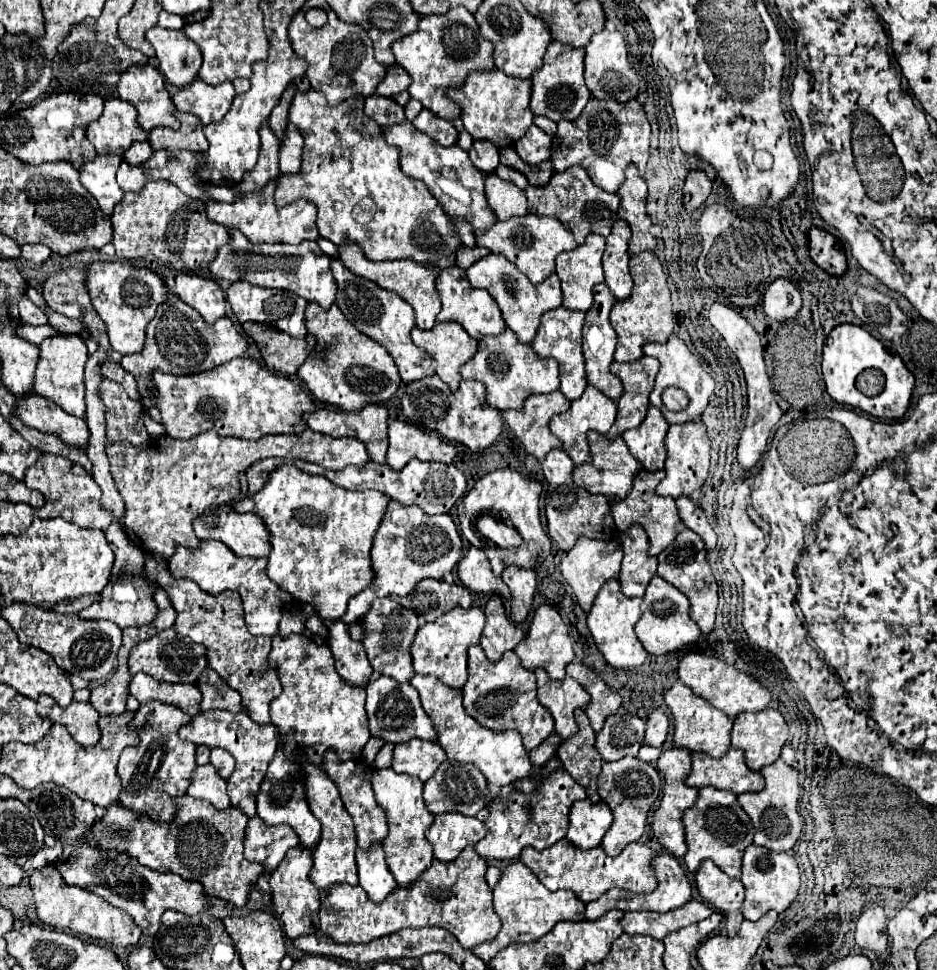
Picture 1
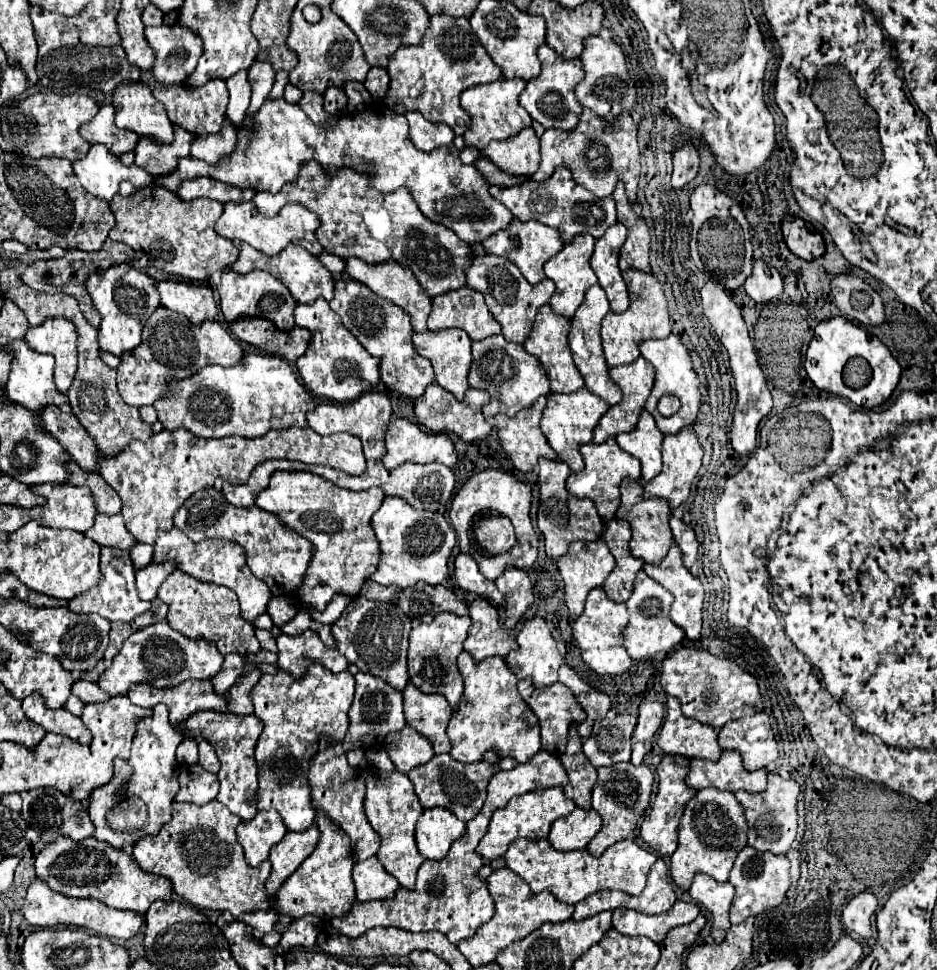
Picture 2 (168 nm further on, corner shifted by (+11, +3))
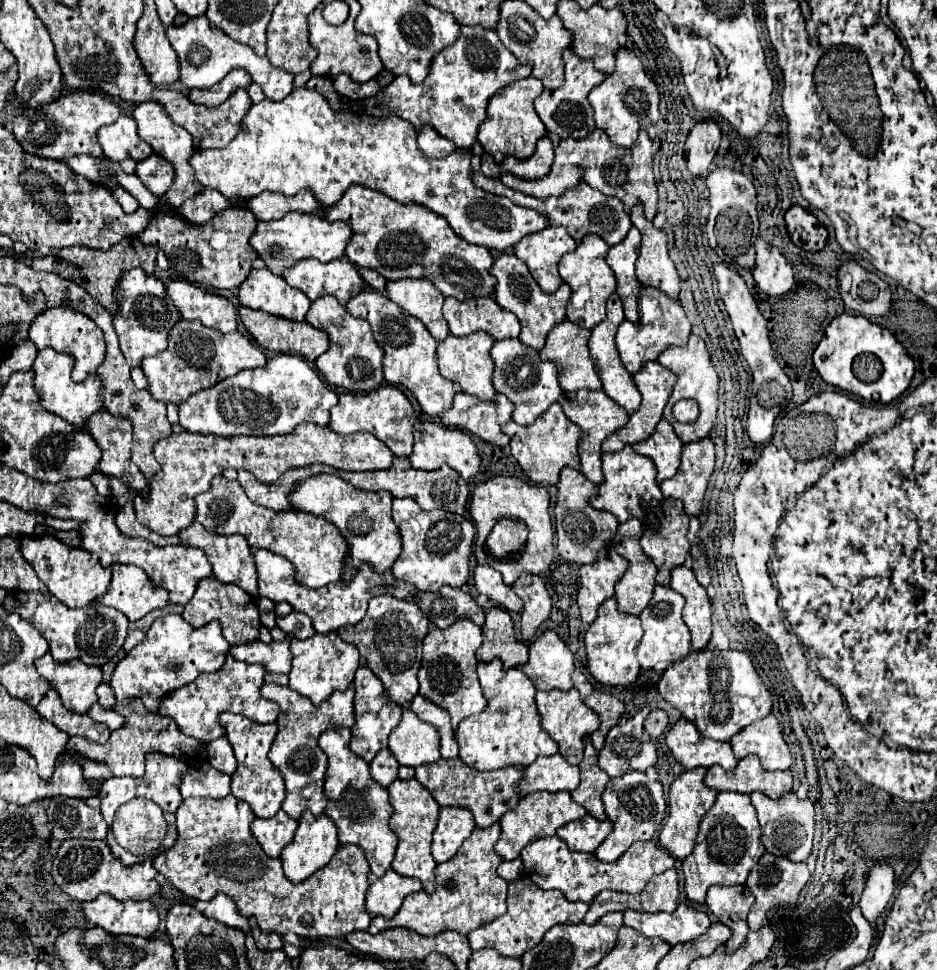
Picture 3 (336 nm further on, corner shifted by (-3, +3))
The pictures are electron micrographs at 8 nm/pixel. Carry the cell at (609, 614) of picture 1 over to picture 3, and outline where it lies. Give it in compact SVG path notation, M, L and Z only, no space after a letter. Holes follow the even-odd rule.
M608 598L598 608L598 618L590 624L584 636L588 670L600 682L608 686L630 686L640 674L640 664L636 660L636 646L642 638L642 624L638 616L620 614L616 608L616 598Z

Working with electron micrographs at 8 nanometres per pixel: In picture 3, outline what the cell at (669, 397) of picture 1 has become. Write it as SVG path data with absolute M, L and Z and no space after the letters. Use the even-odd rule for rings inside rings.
M680 400L674 404L674 418L678 422L684 422L684 424L694 422L698 418L698 414L700 414L700 410L694 400Z

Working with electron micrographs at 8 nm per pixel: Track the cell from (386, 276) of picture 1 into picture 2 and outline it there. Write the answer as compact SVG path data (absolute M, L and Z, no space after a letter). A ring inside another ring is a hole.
M348 258L344 272L352 280L364 282L378 296L382 296L386 300L392 300L396 306L406 310L410 314L410 318L412 318L412 328L416 332L426 330L426 318L428 318L428 314L432 310L432 298L426 294L426 290L422 290L420 282L414 278L414 274L410 274L410 270L406 270L402 264L398 264L394 260L382 262L382 264L368 264L368 262L362 262L360 258Z

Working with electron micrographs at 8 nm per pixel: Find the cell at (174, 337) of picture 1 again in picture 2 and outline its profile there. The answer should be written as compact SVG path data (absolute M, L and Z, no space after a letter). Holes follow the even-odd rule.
M160 306L148 318L142 330L142 344L134 350L128 350L120 356L120 366L116 370L118 392L130 406L154 404L156 398L168 392L170 382L178 382L200 372L208 364L218 366L234 366L244 356L238 340L228 334L220 322L204 322L200 326L192 326L188 318L178 312L166 310Z

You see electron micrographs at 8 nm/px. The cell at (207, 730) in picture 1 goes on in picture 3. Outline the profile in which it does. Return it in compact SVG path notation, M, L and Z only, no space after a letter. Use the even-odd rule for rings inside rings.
M228 712L220 716L220 724L226 728L226 738L230 740L236 760L238 760L238 770L232 774L232 794L238 800L248 802L256 816L260 816L260 818L274 816L286 798L284 778L278 772L278 768L274 768L274 764L268 760L268 750L274 742L278 726L276 724L258 724L242 714L228 714Z

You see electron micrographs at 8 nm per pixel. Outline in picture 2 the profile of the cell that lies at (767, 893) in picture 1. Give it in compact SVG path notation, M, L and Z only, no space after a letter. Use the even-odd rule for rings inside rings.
M746 846L738 852L734 860L734 868L730 872L730 884L736 888L732 906L730 906L730 922L740 924L748 916L762 914L770 908L776 908L790 886L790 862L786 856L774 856L770 852L758 852L752 846Z

